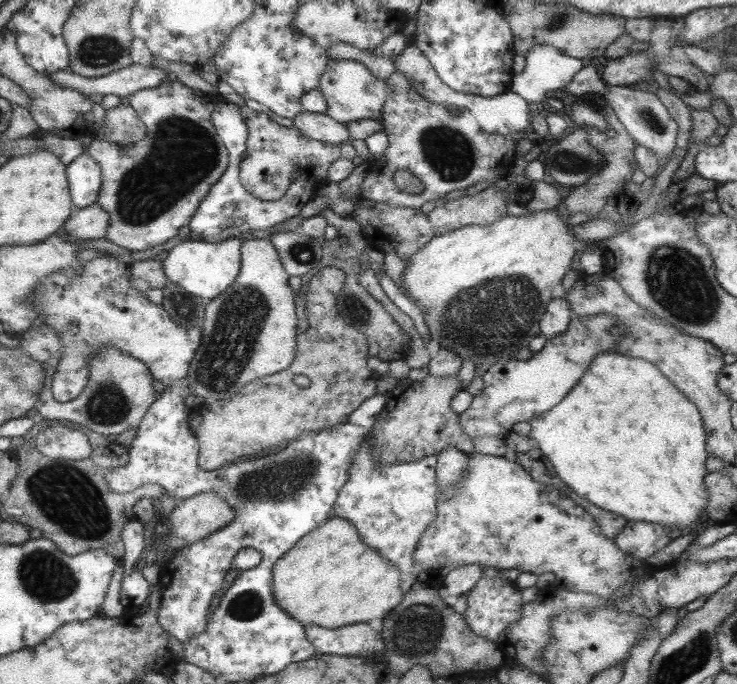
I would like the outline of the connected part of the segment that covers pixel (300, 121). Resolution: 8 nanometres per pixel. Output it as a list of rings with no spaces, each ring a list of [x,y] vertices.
[[[303,110],[292,120],[295,128],[302,134],[325,144],[341,146],[351,138],[348,125],[341,124],[326,114],[314,114]]]

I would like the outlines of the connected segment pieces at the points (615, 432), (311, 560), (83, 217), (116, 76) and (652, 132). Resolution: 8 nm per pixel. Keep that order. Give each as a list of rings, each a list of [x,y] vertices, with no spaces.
[[[608,351],[598,355],[598,358],[590,363],[589,370],[586,371],[581,382],[578,382],[578,386],[575,386],[573,391],[561,403],[558,403],[558,406],[529,422],[531,424],[529,437],[536,444],[536,449],[552,462],[558,476],[573,490],[576,497],[586,498],[586,500],[604,510],[624,516],[627,522],[646,521],[648,523],[658,523],[672,528],[675,535],[679,535],[690,530],[690,524],[696,522],[696,518],[700,516],[700,512],[708,504],[708,494],[702,488],[702,482],[706,483],[705,478],[709,474],[706,468],[706,459],[709,455],[708,433],[705,431],[705,423],[697,405],[684,393],[680,392],[677,385],[674,385],[661,372],[661,369],[656,370],[656,368],[657,365],[652,364],[650,361],[624,356],[618,352]]]
[[[332,516],[298,540],[296,546],[278,560],[273,568],[273,596],[277,604],[303,626],[316,624],[323,628],[342,628],[350,624],[369,623],[374,619],[384,621],[405,599],[401,578],[401,572],[392,561],[361,539],[353,521]]]
[[[96,202],[89,207],[78,209],[74,216],[70,216],[64,232],[72,241],[96,240],[108,235],[109,224],[109,212]]]
[[[138,63],[96,78],[83,77],[70,70],[46,75],[62,88],[74,88],[86,95],[118,95],[121,99],[144,88],[158,87],[162,80],[167,80],[166,71],[160,67],[149,67]]]
[[[610,86],[603,98],[620,118],[621,124],[636,144],[649,149],[664,164],[666,158],[675,150],[679,127],[656,93],[631,89],[629,86]]]

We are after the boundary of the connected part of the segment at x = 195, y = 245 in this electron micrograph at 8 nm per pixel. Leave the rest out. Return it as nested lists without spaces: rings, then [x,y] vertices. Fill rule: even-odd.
[[[239,238],[223,241],[188,240],[174,247],[163,262],[169,281],[200,298],[216,298],[228,291],[241,272],[241,241]]]

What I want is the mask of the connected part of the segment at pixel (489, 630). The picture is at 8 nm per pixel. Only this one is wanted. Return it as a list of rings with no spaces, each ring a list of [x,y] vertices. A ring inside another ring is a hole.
[[[482,566],[482,578],[474,584],[473,590],[466,594],[468,609],[463,614],[465,622],[481,638],[496,642],[512,624],[516,624],[524,615],[524,598],[514,582],[502,580],[496,568]]]

